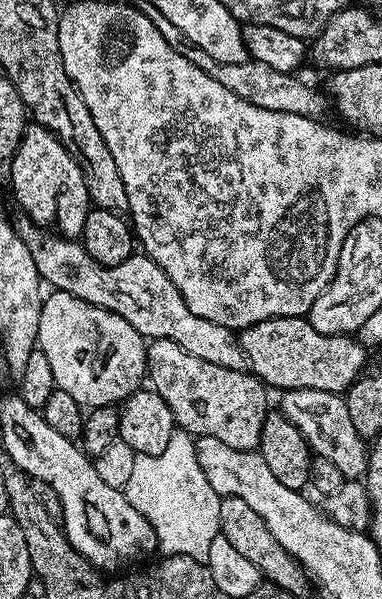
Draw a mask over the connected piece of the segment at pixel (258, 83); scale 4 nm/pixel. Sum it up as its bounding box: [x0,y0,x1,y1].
[158,18,329,119]

